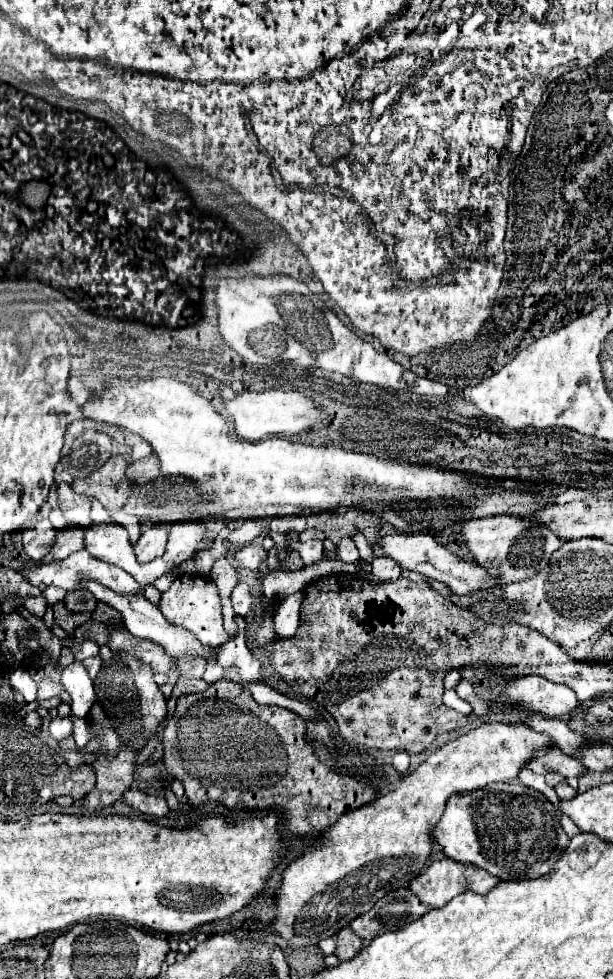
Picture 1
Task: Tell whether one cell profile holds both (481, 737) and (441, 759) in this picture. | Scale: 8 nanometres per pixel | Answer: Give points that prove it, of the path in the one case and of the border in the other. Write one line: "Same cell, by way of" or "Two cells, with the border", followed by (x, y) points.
Same cell, by way of (459, 743)

